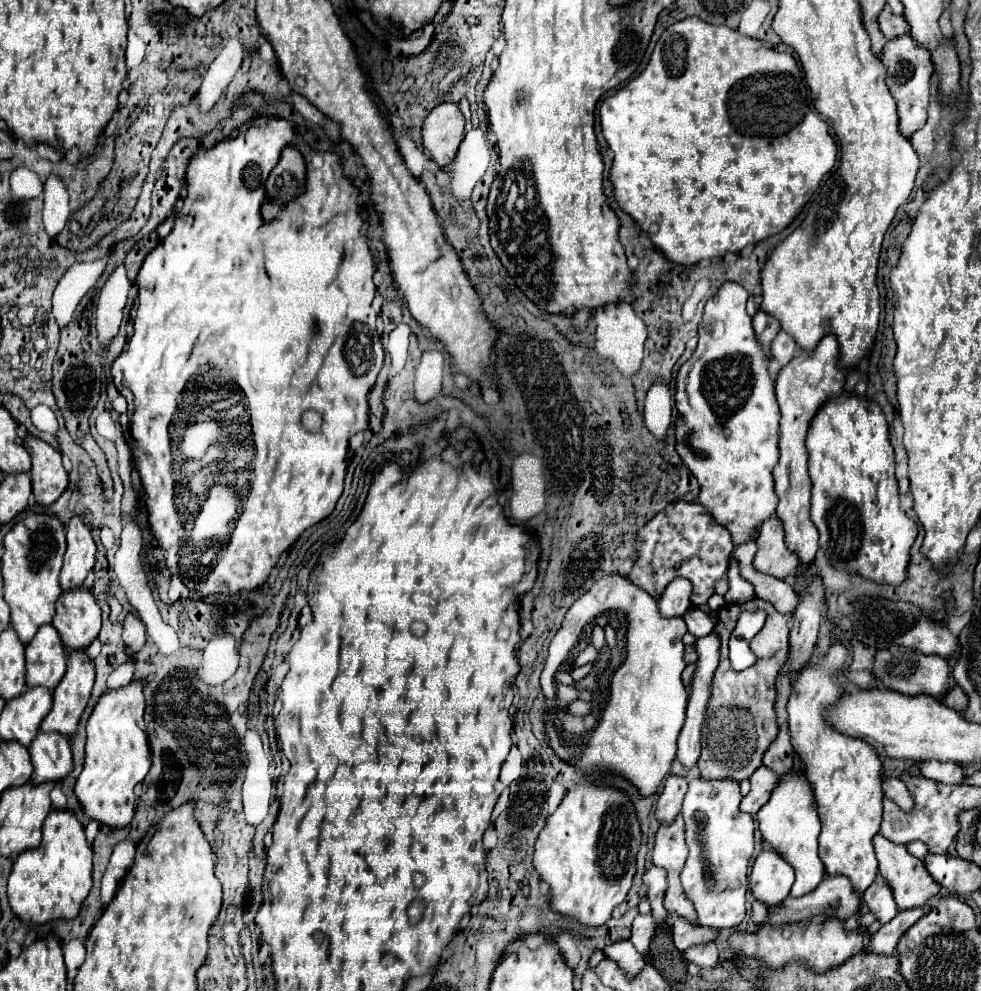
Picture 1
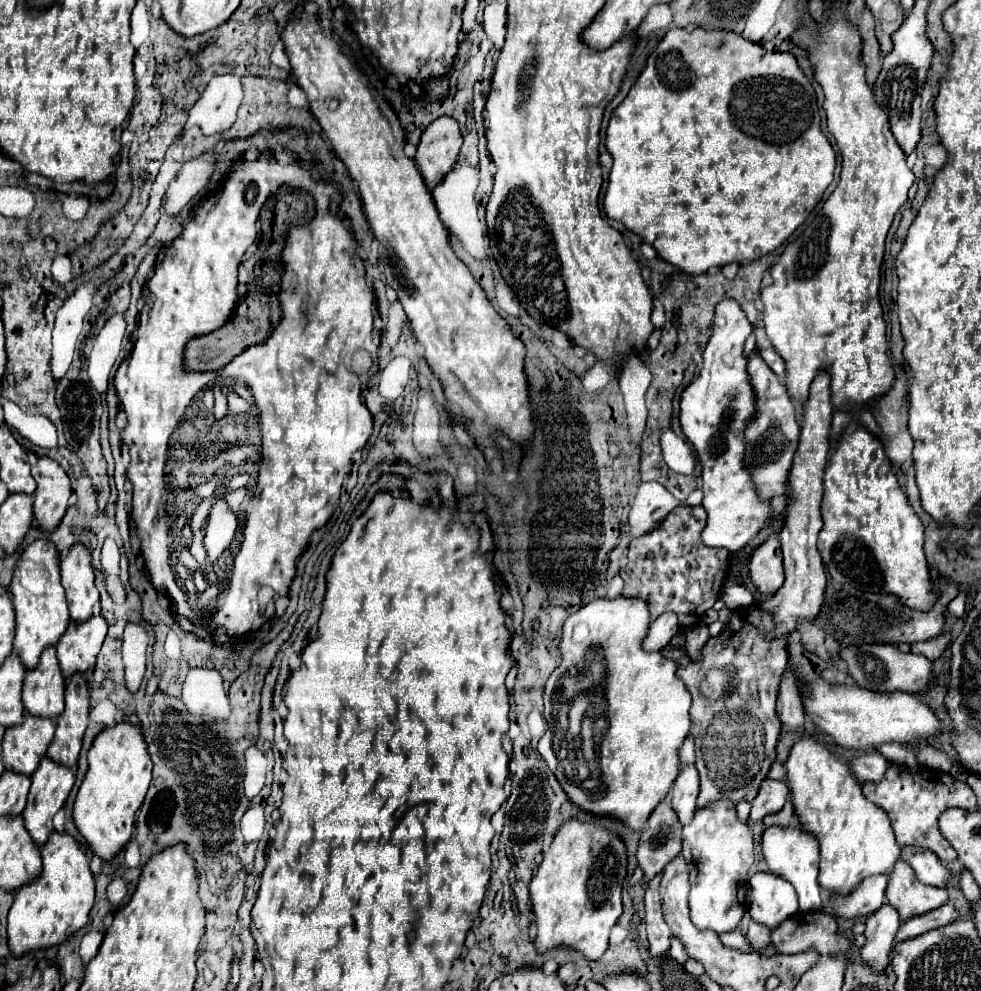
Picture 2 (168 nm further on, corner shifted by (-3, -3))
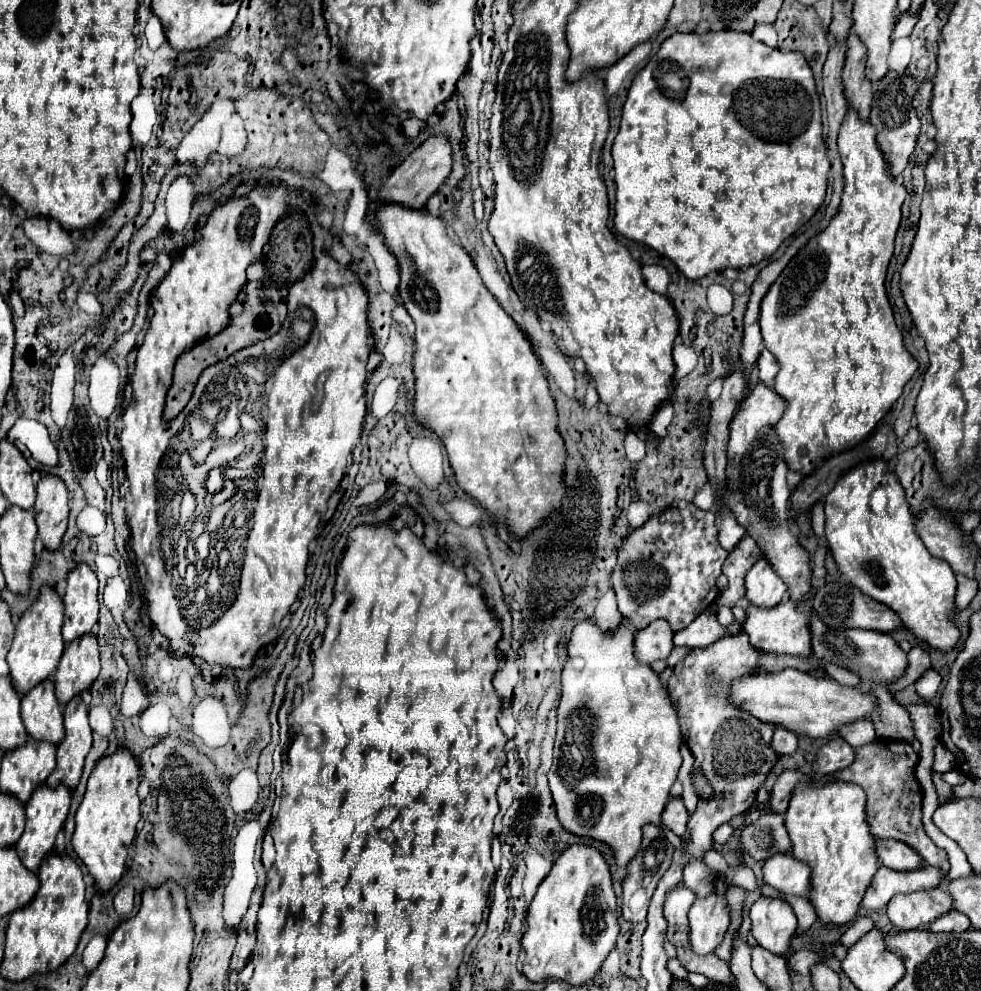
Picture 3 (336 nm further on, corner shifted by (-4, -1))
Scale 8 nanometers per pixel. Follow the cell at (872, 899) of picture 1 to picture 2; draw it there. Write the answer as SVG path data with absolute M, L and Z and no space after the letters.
M883 905L877 913L867 919L865 945L861 947L861 959L873 973L887 973L891 959L891 947L895 943L895 933L901 925L899 915L891 905Z

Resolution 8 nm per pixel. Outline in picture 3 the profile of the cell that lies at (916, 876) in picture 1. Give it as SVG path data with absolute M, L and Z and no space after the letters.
M942 887L894 895L888 917L896 929L918 929L952 909L952 897Z

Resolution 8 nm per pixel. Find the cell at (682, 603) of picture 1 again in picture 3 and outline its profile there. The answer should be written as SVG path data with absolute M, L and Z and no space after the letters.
M656 619L648 627L640 629L634 639L634 655L640 663L654 663L656 659L666 659L674 647L674 631L666 619Z

